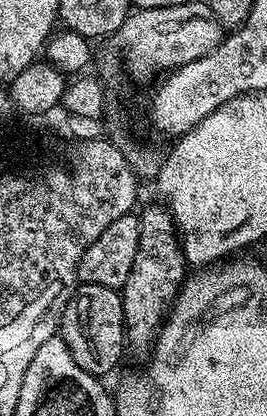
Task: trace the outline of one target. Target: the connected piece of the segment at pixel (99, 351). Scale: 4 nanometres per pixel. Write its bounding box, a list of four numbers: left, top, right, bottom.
[60,283,126,378]

